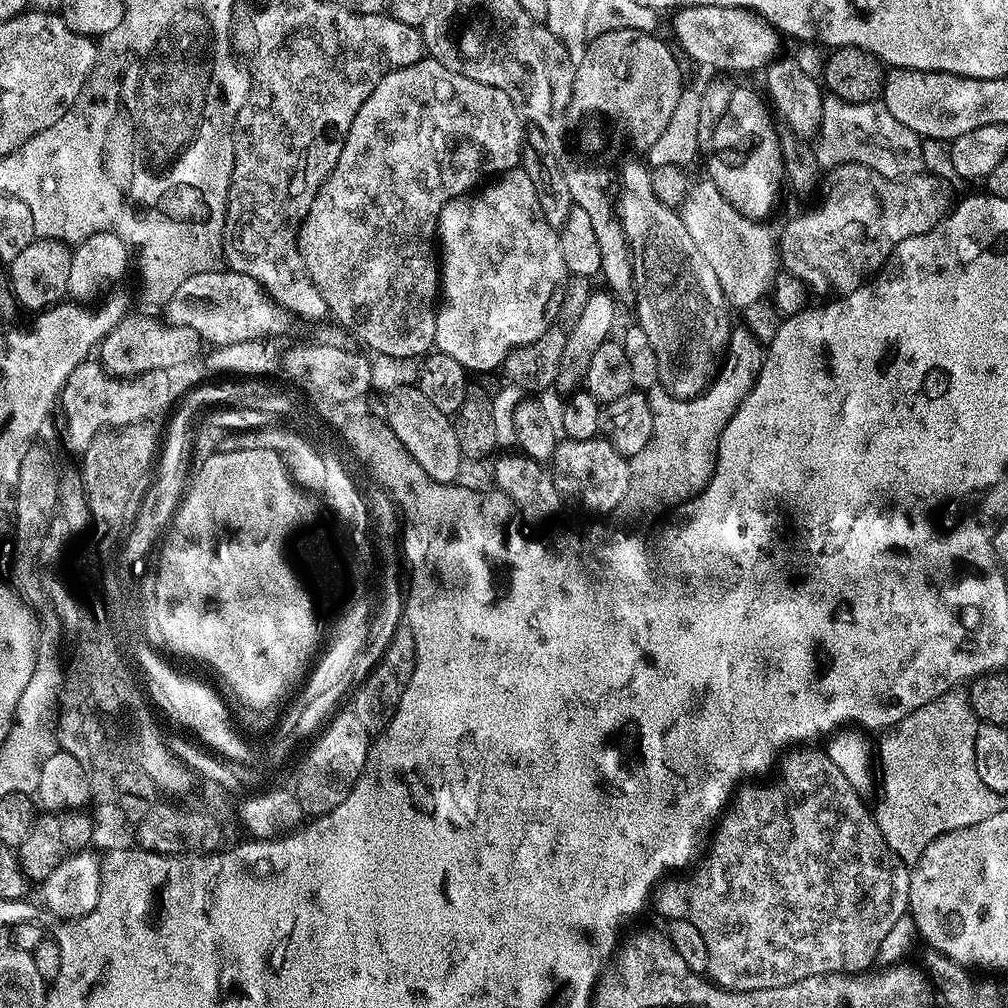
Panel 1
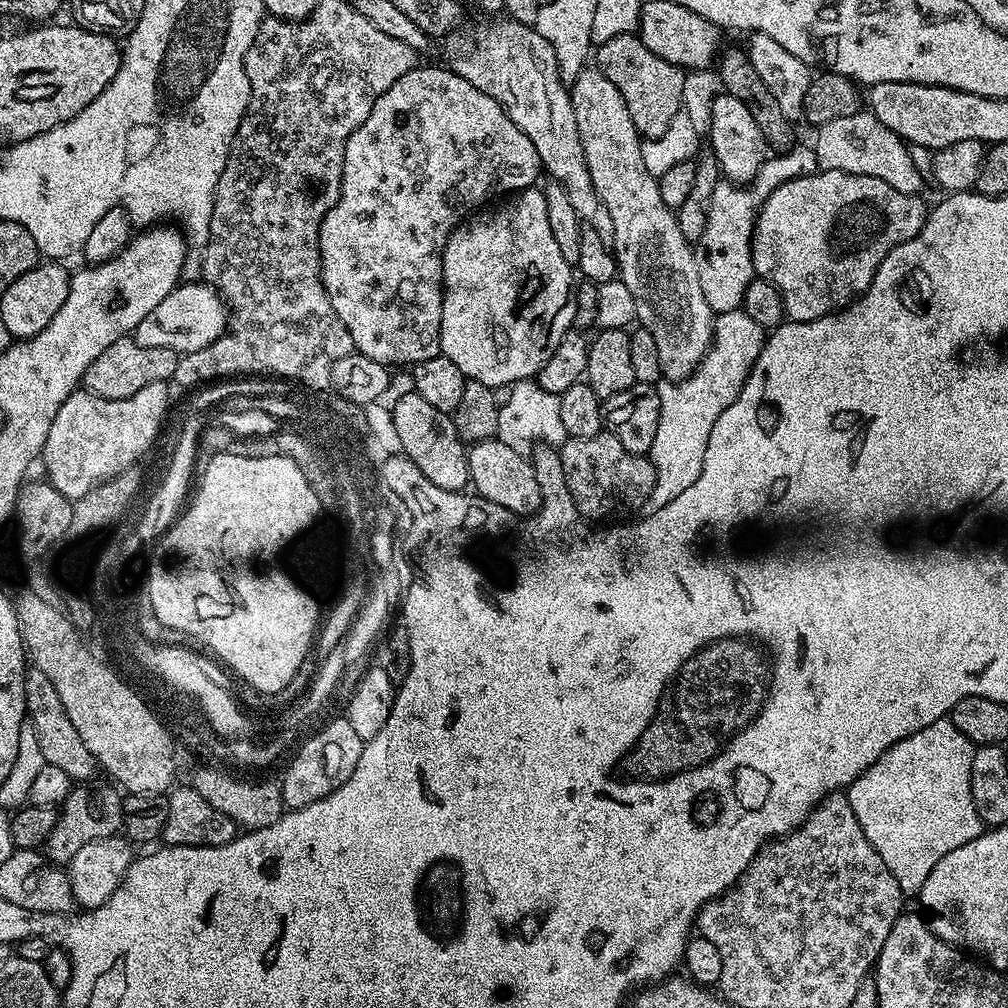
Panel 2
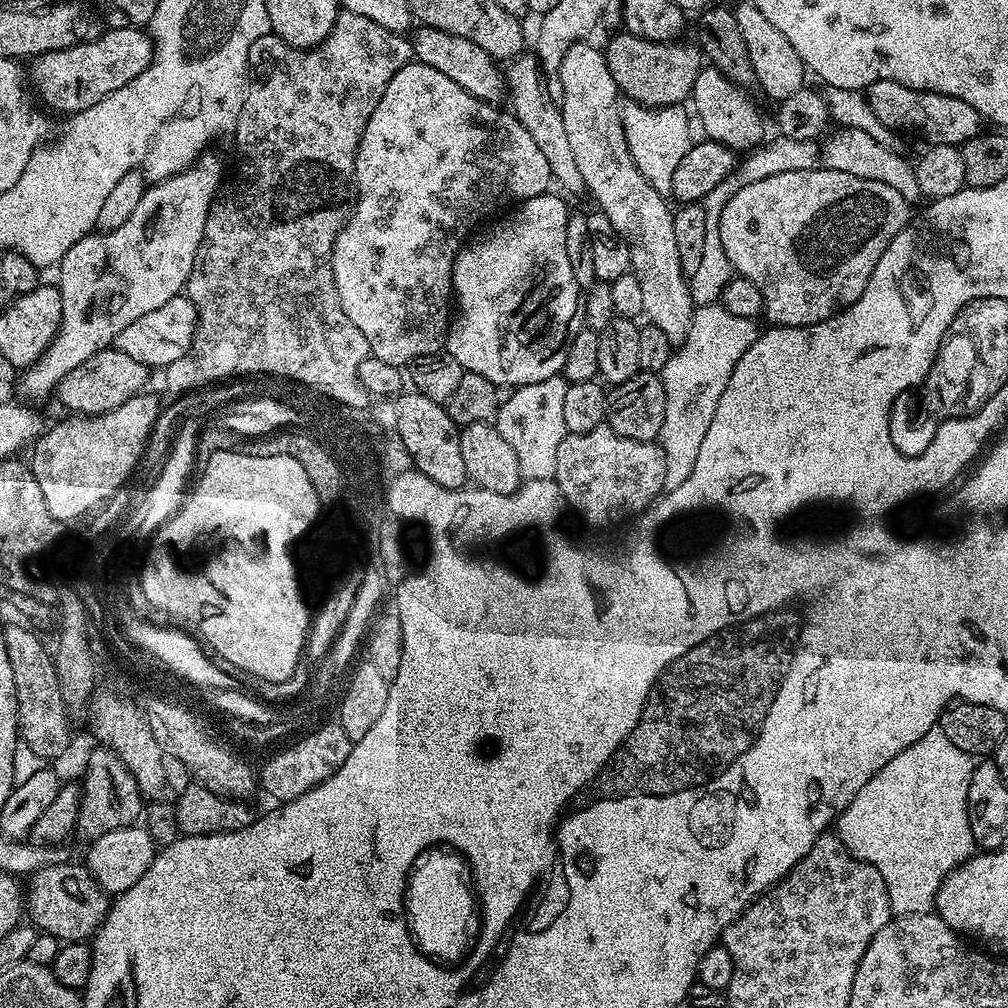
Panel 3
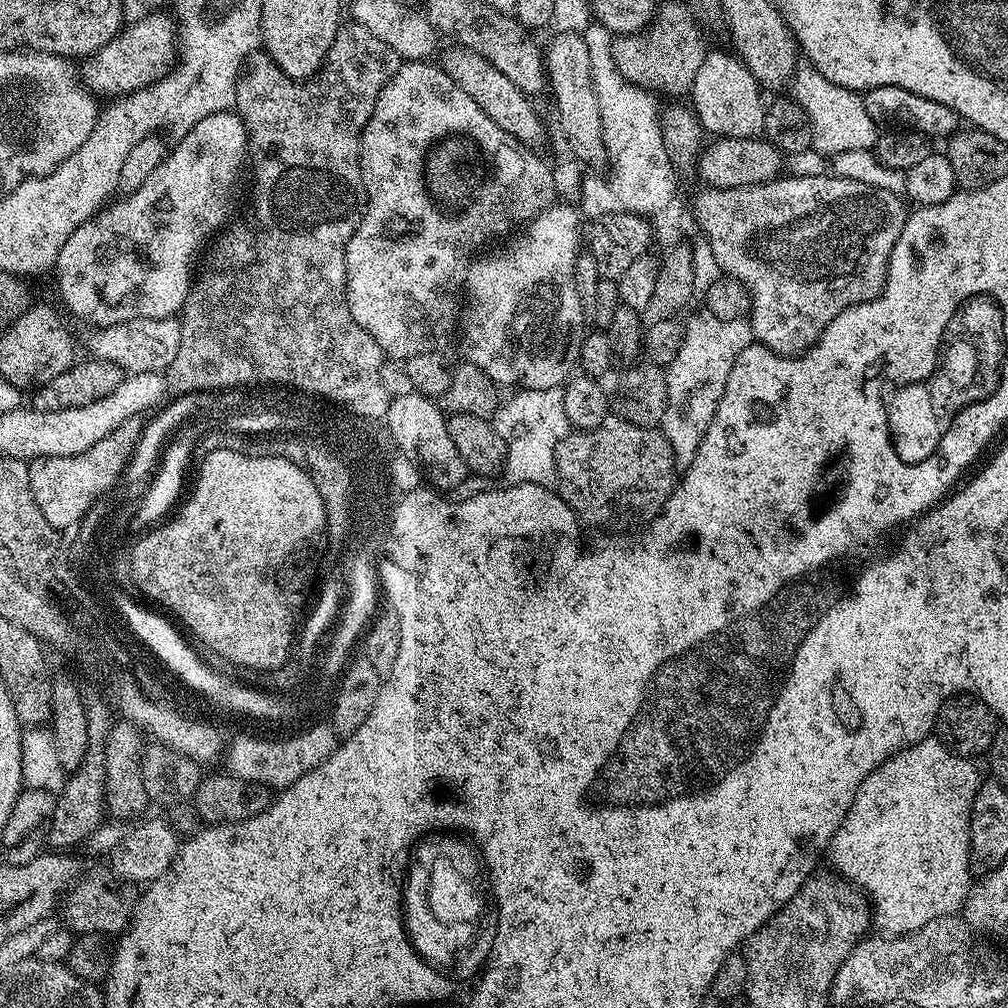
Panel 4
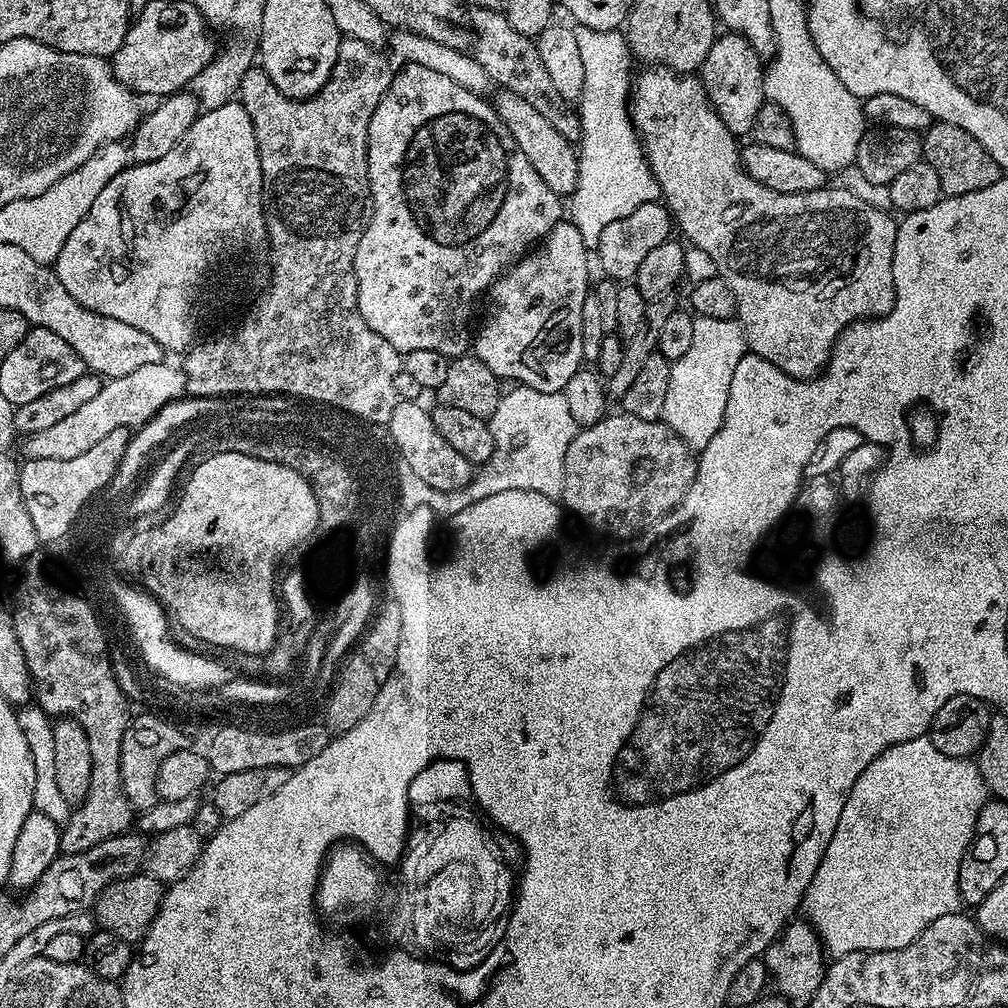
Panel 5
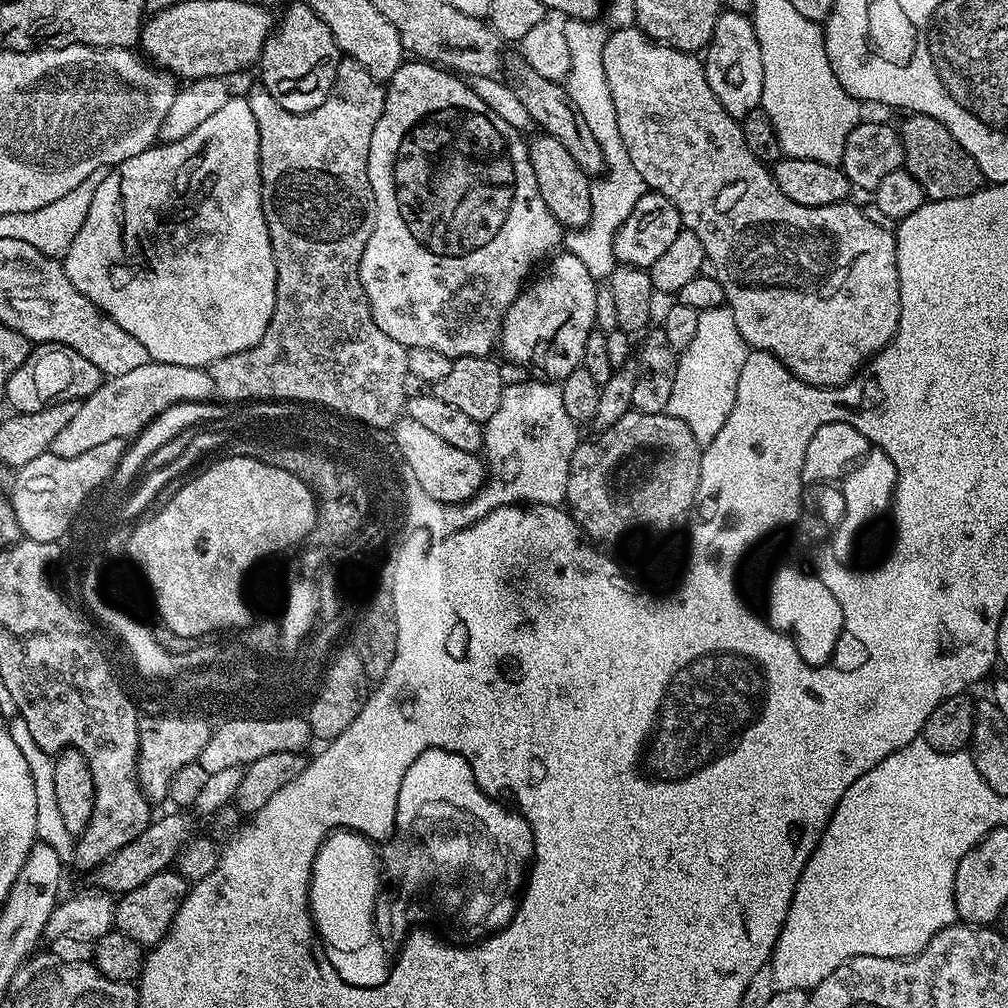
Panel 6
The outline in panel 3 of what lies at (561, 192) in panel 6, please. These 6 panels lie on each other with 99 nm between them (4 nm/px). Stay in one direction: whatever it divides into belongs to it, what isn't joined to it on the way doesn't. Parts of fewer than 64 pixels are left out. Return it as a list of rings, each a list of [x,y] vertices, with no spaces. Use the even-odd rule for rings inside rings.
[[[421,25],[415,29],[415,32],[416,36],[411,37],[410,43],[413,57],[419,63],[441,71],[446,78],[451,78],[458,83],[458,86],[462,86],[462,90],[466,90],[466,94],[484,101],[489,106],[499,105],[499,100],[503,101],[505,99],[505,77],[501,69],[499,72],[497,61],[488,52],[482,50],[480,46],[476,46],[469,39],[447,34],[447,32],[434,27]]]

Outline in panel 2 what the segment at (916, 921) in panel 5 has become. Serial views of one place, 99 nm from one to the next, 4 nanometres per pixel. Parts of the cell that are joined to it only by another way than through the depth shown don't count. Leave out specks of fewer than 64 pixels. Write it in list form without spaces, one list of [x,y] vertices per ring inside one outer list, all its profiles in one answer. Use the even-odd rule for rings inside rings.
[[[951,719],[936,720],[930,726],[902,738],[893,748],[883,752],[853,784],[848,785],[846,795],[854,812],[854,818],[858,820],[858,826],[862,828],[862,834],[866,836],[866,842],[870,842],[870,846],[874,846],[878,858],[882,858],[882,862],[886,862],[890,874],[894,874],[901,893],[919,893],[920,888],[926,882],[926,878],[930,878],[930,870],[934,870],[934,866],[938,866],[938,862],[942,858],[946,858],[946,854],[950,854],[950,850],[958,850],[958,846],[966,846],[966,842],[978,838],[981,832],[985,831],[986,825],[978,818],[978,810],[974,810],[974,801],[972,800],[973,751],[974,745],[966,738],[966,734],[962,734],[962,730],[958,730],[958,726],[952,724]]]

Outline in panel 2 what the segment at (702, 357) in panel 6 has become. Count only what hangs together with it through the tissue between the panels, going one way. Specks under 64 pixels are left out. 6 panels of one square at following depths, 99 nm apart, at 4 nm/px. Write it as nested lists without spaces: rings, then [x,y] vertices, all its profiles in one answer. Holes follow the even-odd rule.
[[[737,310],[717,315],[712,326],[712,344],[694,374],[679,382],[661,379],[655,385],[660,399],[660,417],[650,453],[656,484],[646,501],[649,509],[666,506],[666,502],[682,494],[682,490],[702,474],[710,430],[714,430],[714,422],[718,422],[722,410],[738,398],[740,387],[746,382],[765,339],[765,329],[760,328],[750,314]]]

